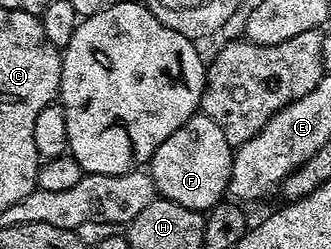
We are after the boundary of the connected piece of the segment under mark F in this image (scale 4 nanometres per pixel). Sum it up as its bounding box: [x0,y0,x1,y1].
[148,112,234,212]

